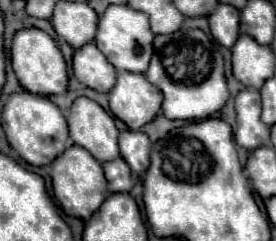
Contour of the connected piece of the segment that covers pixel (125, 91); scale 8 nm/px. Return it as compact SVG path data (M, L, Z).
M119 71L115 87L109 91L111 113L133 131L149 123L159 113L161 103L163 93L141 73Z

